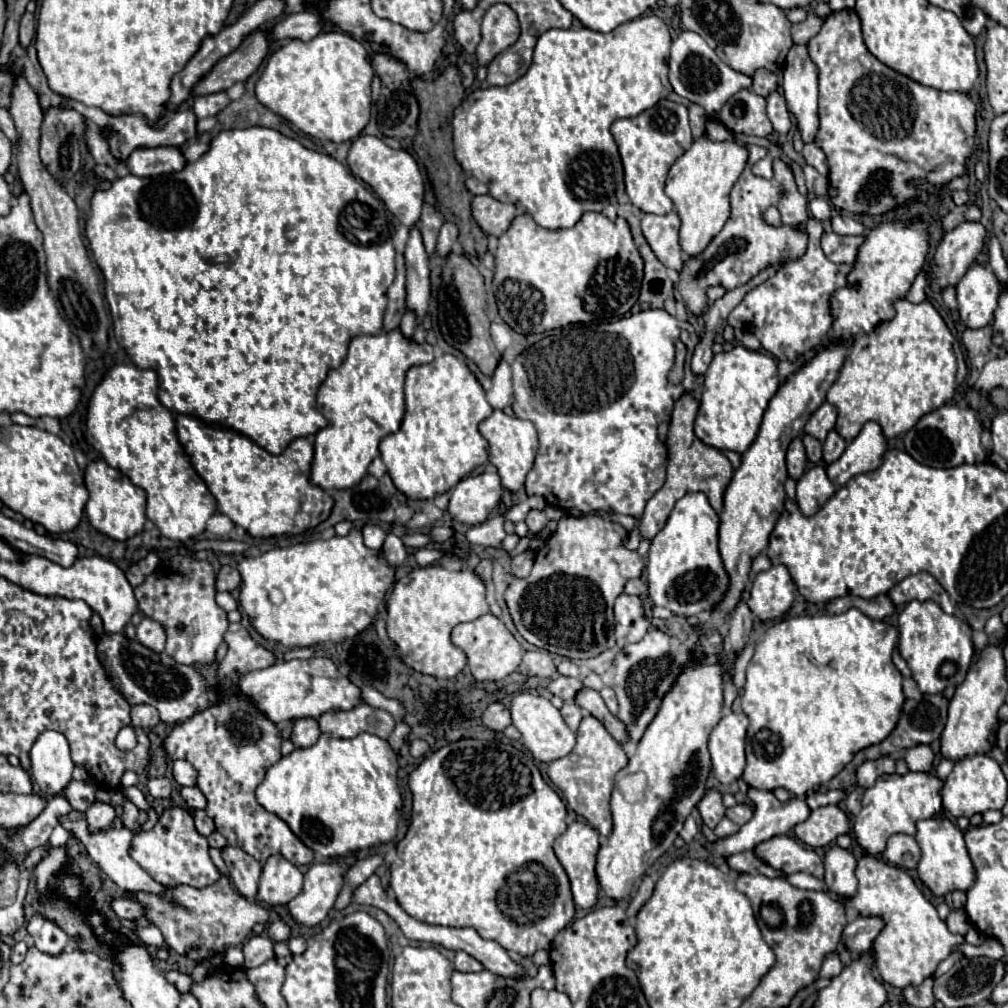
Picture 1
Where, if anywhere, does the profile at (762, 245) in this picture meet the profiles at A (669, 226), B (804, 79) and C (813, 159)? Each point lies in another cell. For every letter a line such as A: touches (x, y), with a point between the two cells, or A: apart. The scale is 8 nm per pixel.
A: touches (682, 264)
B: apart
C: apart

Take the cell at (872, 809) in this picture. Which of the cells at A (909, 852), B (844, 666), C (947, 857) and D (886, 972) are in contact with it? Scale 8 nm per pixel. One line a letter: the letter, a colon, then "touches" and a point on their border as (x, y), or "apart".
A: touches (893, 836)
B: apart
C: touches (922, 818)
D: touches (872, 855)

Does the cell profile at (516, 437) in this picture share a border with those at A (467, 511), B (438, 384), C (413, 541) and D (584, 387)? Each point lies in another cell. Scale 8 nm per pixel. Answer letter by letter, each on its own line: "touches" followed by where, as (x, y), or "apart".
A: touches (499, 477)
B: touches (484, 437)
C: apart
D: touches (537, 448)

